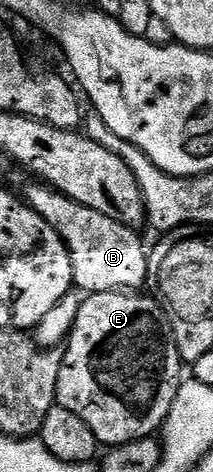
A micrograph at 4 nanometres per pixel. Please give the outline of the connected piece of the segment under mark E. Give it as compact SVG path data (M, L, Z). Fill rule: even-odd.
M103 291L97 295L89 294L78 309L78 317L72 326L72 333L68 336L66 346L62 351L64 360L58 373L58 385L56 386L57 404L70 409L70 413L74 413L77 417L82 417L82 421L86 421L86 425L90 425L90 433L94 433L97 444L104 446L105 443L105 448L108 449L121 447L125 443L136 442L139 439L153 438L167 421L170 405L174 405L174 397L178 393L182 382L182 374L180 375L182 360L172 336L170 320L165 315L163 306L155 298L152 299L147 299L144 293L125 293L122 291Z

